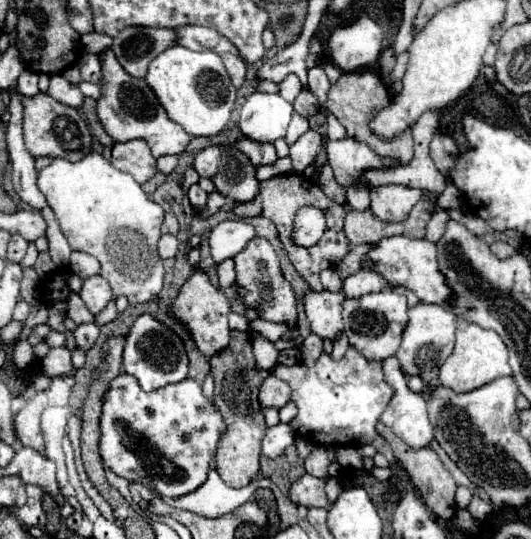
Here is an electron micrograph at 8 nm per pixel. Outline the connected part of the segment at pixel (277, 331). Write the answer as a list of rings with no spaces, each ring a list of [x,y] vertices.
[[[256,319],[256,321],[250,323],[252,335],[260,335],[260,337],[266,337],[270,341],[278,341],[286,331],[288,331],[286,325],[276,325],[276,323],[270,323],[270,321],[264,321],[264,319]]]

